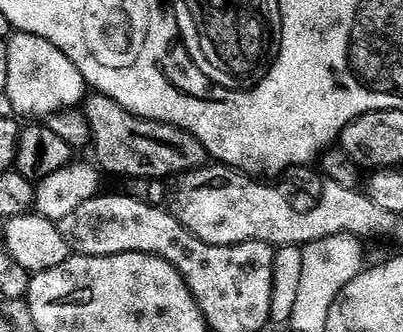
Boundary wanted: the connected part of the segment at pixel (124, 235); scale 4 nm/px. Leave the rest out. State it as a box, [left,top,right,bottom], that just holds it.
[56,192,177,256]

